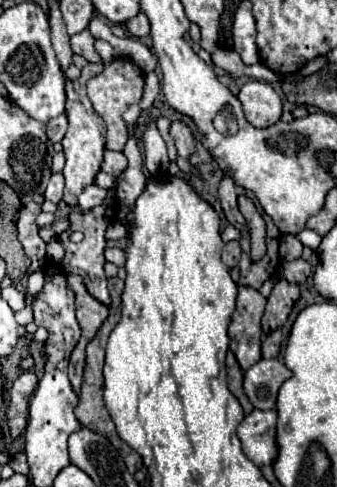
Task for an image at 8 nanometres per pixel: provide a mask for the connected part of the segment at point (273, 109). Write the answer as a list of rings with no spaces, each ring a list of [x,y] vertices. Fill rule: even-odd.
[[[247,81],[237,97],[251,125],[269,127],[281,119],[281,99],[267,81]]]

